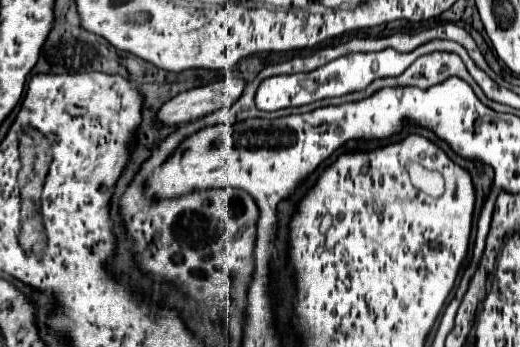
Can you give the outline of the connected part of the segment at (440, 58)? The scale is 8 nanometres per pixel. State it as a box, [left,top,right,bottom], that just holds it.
[359,52,479,100]

